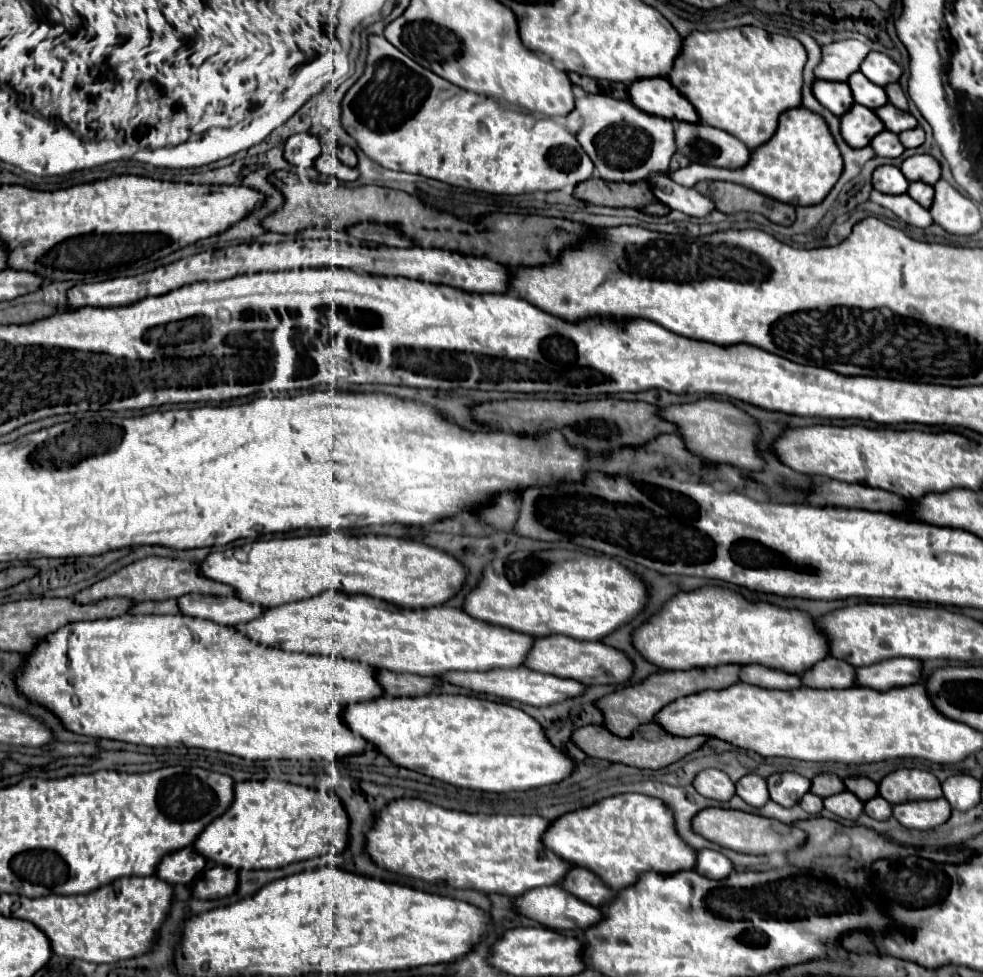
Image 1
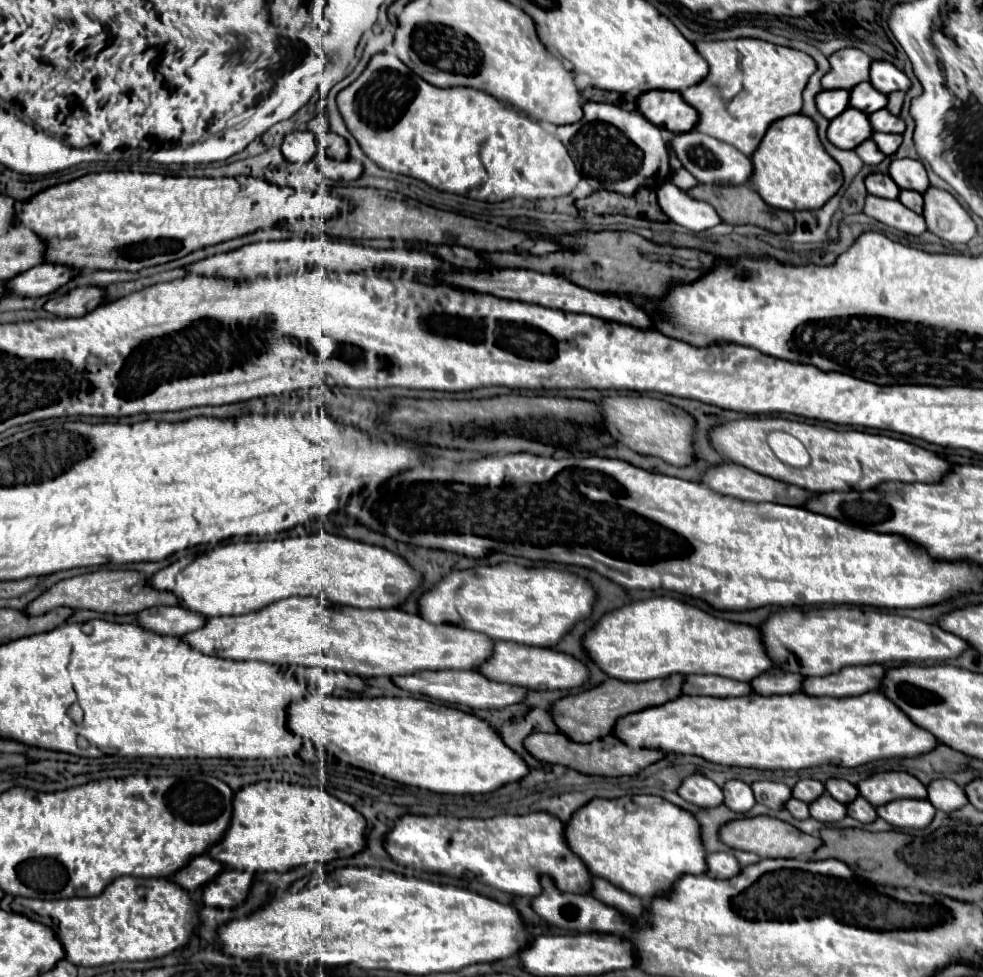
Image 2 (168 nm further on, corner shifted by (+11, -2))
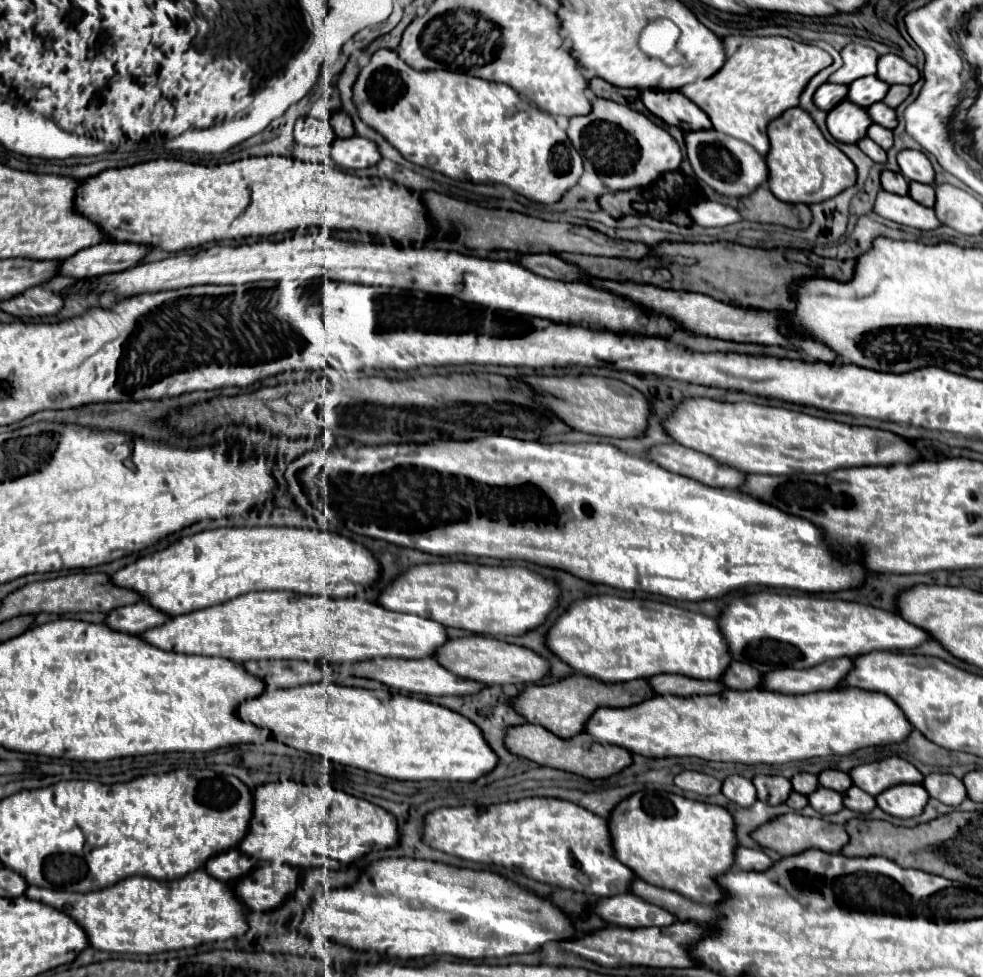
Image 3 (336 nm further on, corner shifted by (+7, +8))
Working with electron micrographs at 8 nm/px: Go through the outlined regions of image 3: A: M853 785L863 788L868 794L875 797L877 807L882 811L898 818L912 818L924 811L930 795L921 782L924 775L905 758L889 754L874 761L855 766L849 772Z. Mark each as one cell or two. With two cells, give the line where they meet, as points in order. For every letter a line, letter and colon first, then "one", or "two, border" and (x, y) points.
A: two, border (920, 784), (897, 783), (874, 796)

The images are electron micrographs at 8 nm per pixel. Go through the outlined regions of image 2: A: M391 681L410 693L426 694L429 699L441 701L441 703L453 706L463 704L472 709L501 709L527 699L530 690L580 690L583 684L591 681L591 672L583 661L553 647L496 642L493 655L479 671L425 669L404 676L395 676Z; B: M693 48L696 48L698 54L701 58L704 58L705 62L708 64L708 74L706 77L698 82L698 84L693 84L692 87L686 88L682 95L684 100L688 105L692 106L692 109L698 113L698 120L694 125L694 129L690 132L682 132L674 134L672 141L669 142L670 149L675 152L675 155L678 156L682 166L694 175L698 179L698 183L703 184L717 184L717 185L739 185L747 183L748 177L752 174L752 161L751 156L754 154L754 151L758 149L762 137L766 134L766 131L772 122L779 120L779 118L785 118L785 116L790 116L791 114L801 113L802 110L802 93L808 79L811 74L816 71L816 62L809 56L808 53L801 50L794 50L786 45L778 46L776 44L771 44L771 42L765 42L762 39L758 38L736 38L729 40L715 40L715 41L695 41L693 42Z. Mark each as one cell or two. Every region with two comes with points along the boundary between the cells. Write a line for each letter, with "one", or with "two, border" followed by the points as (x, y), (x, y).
A: two, border (479, 671), (495, 681), (518, 684), (529, 690)
B: two, border (694, 129), (722, 139), (750, 157)

